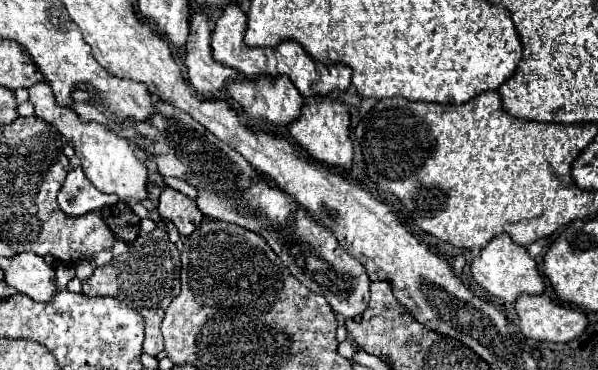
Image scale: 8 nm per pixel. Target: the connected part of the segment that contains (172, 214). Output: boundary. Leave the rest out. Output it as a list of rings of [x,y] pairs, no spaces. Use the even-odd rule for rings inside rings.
[[[170,187],[162,191],[158,211],[180,231],[182,237],[188,237],[194,229],[198,229],[198,223],[202,223],[202,213],[196,203]]]

